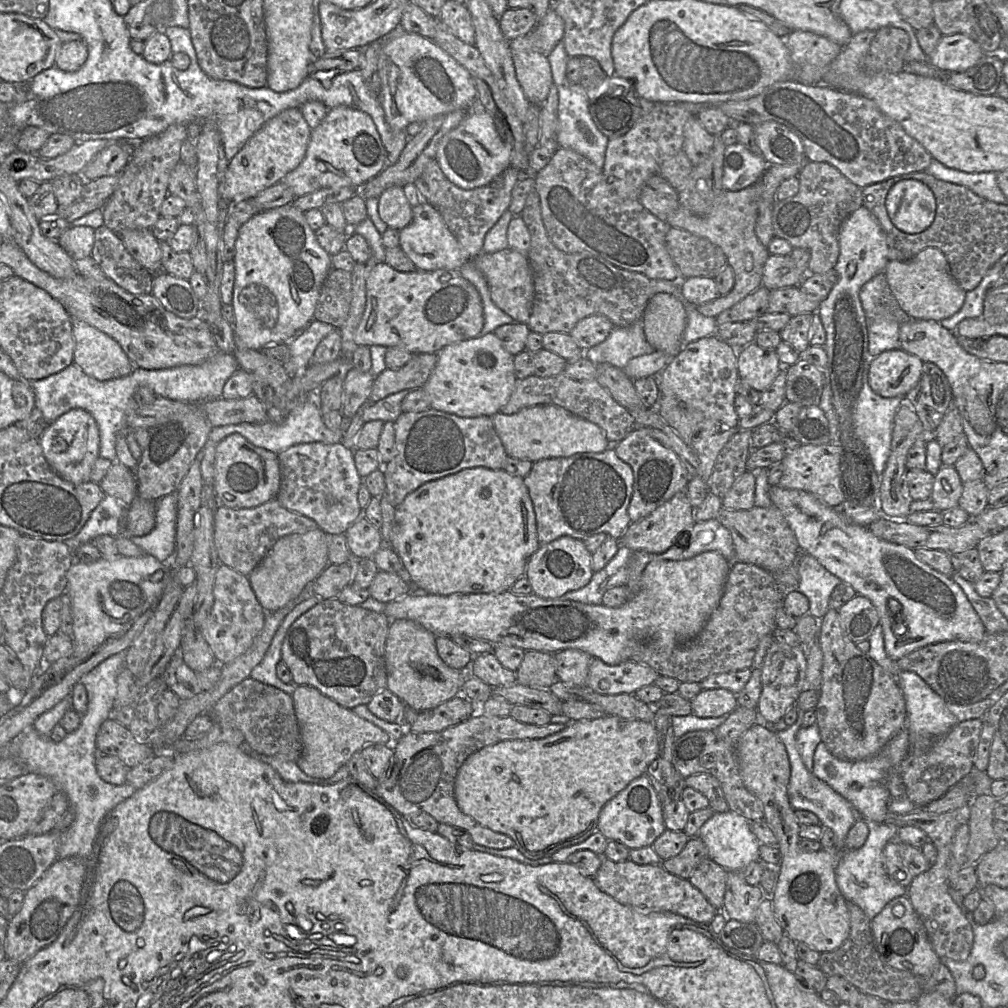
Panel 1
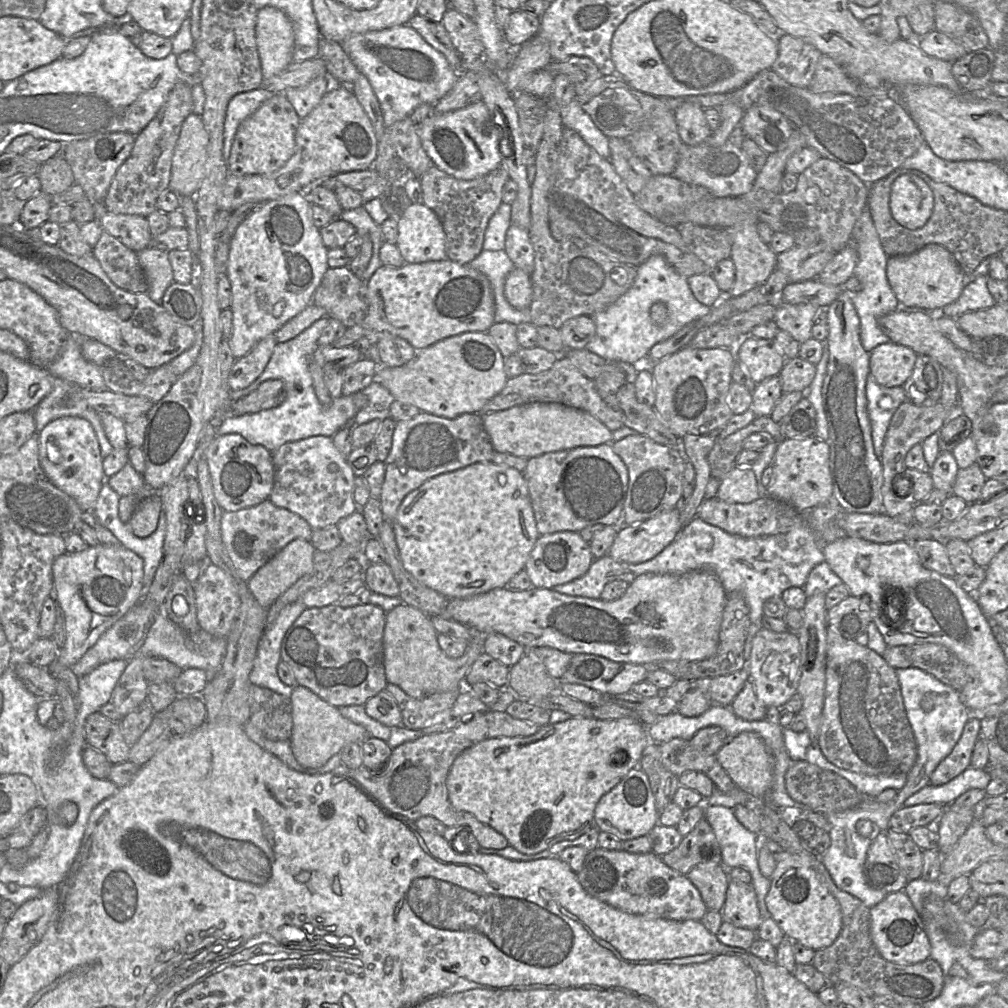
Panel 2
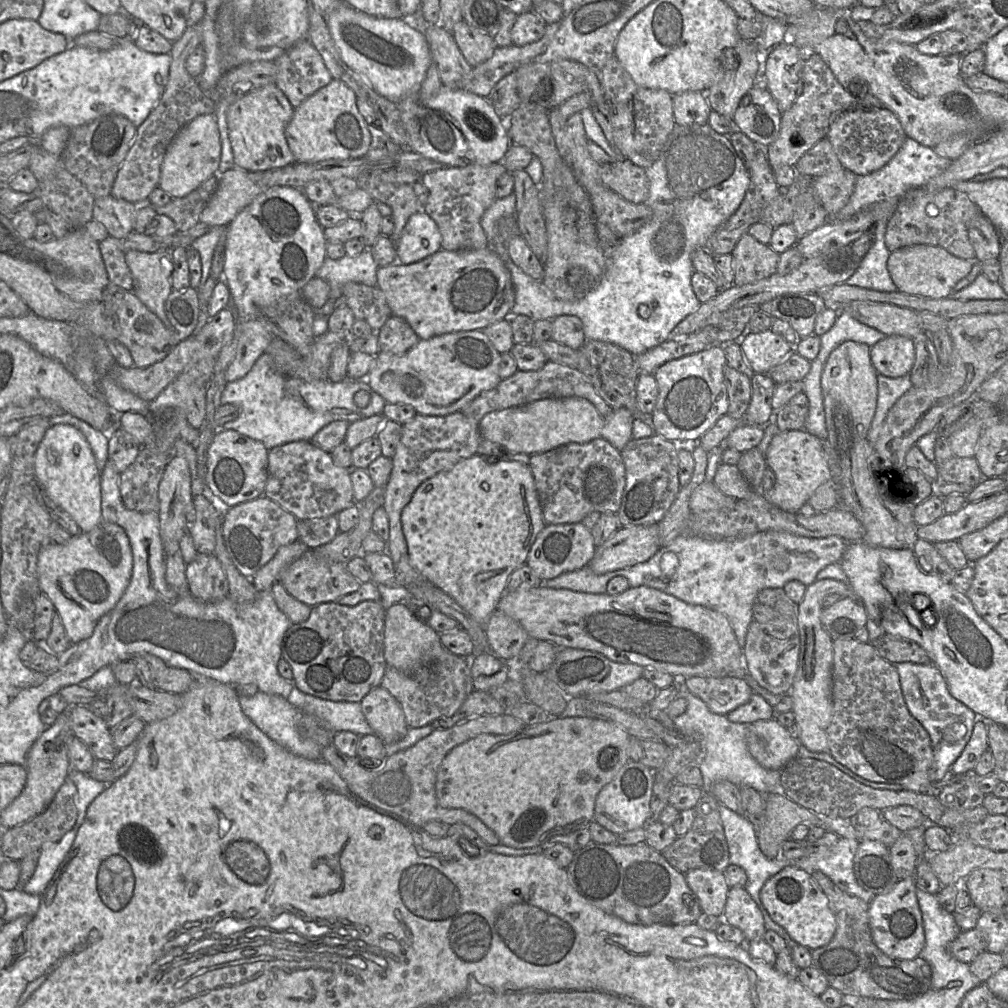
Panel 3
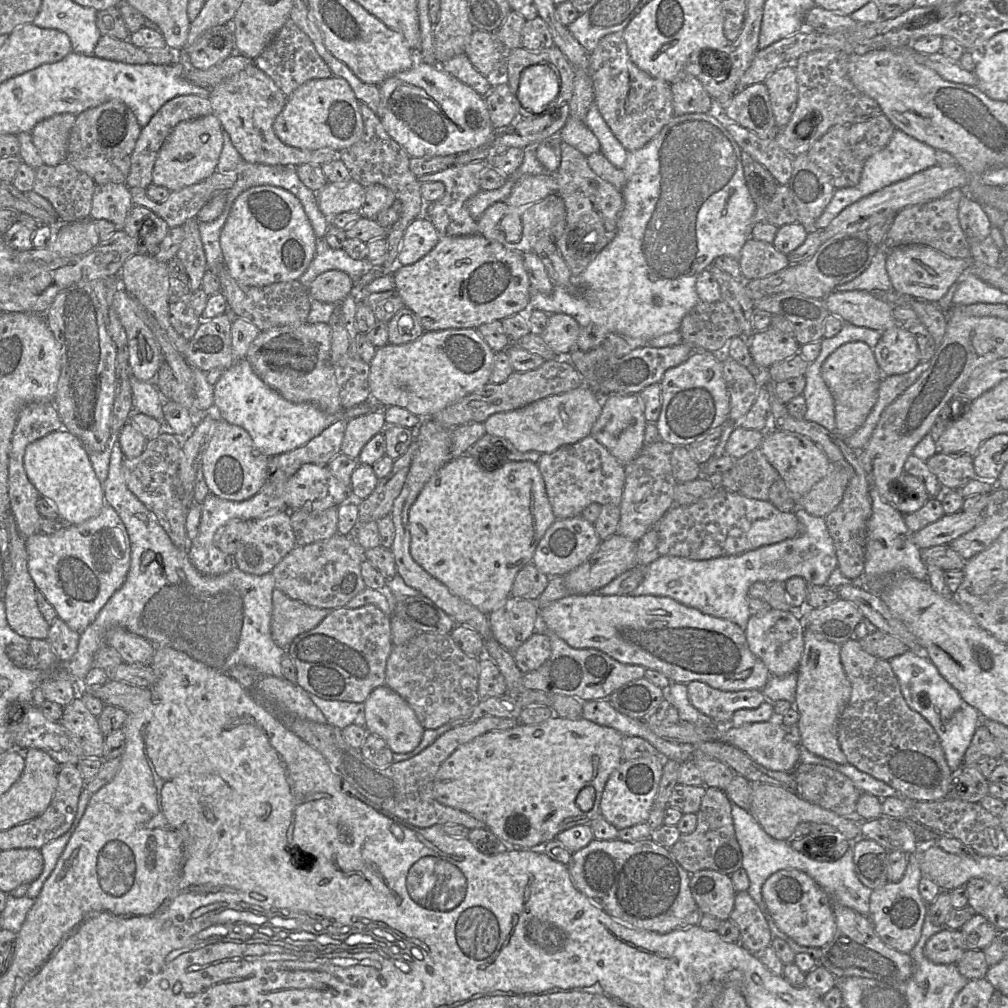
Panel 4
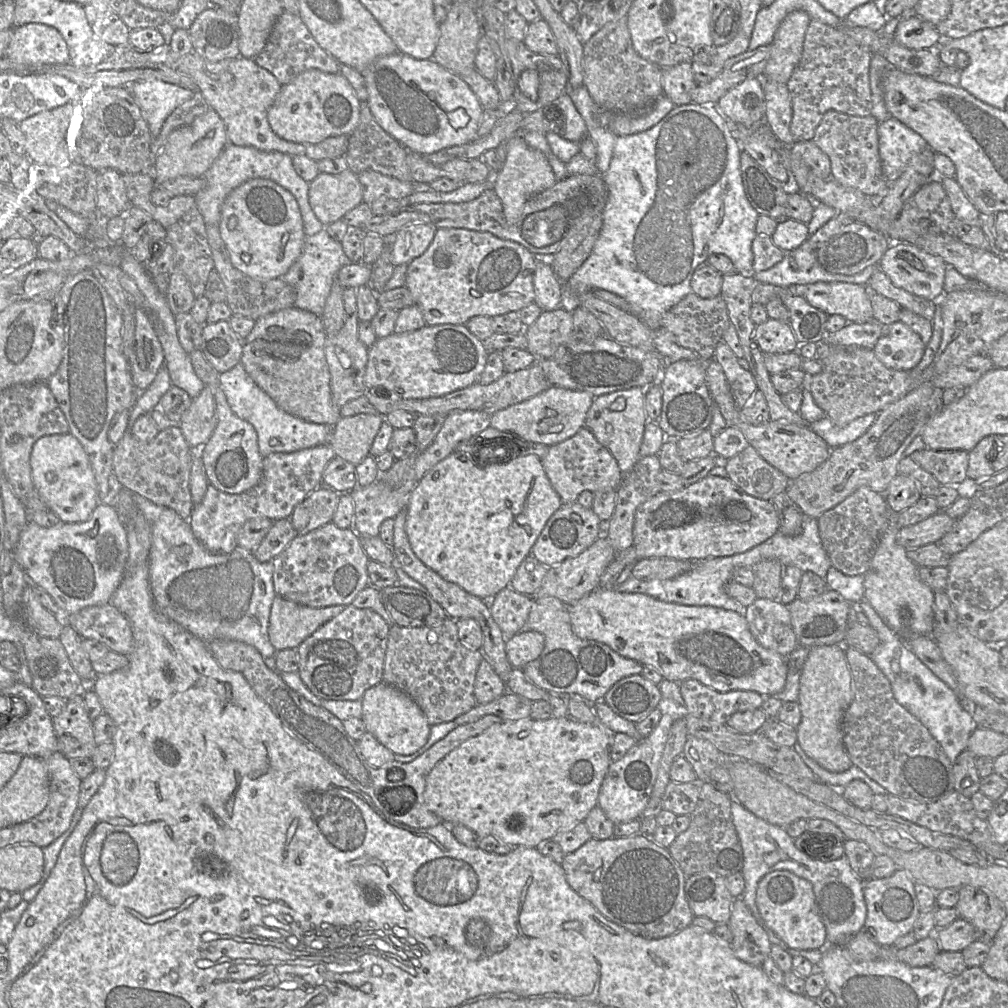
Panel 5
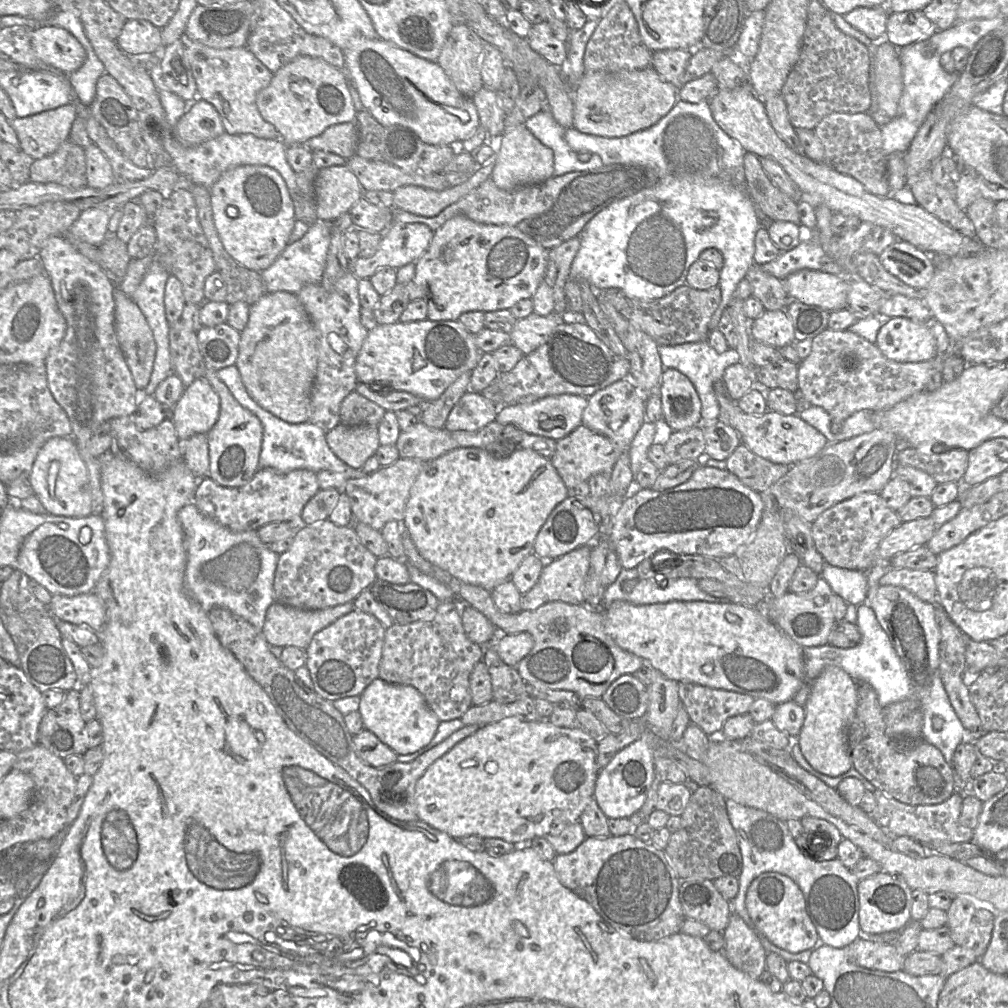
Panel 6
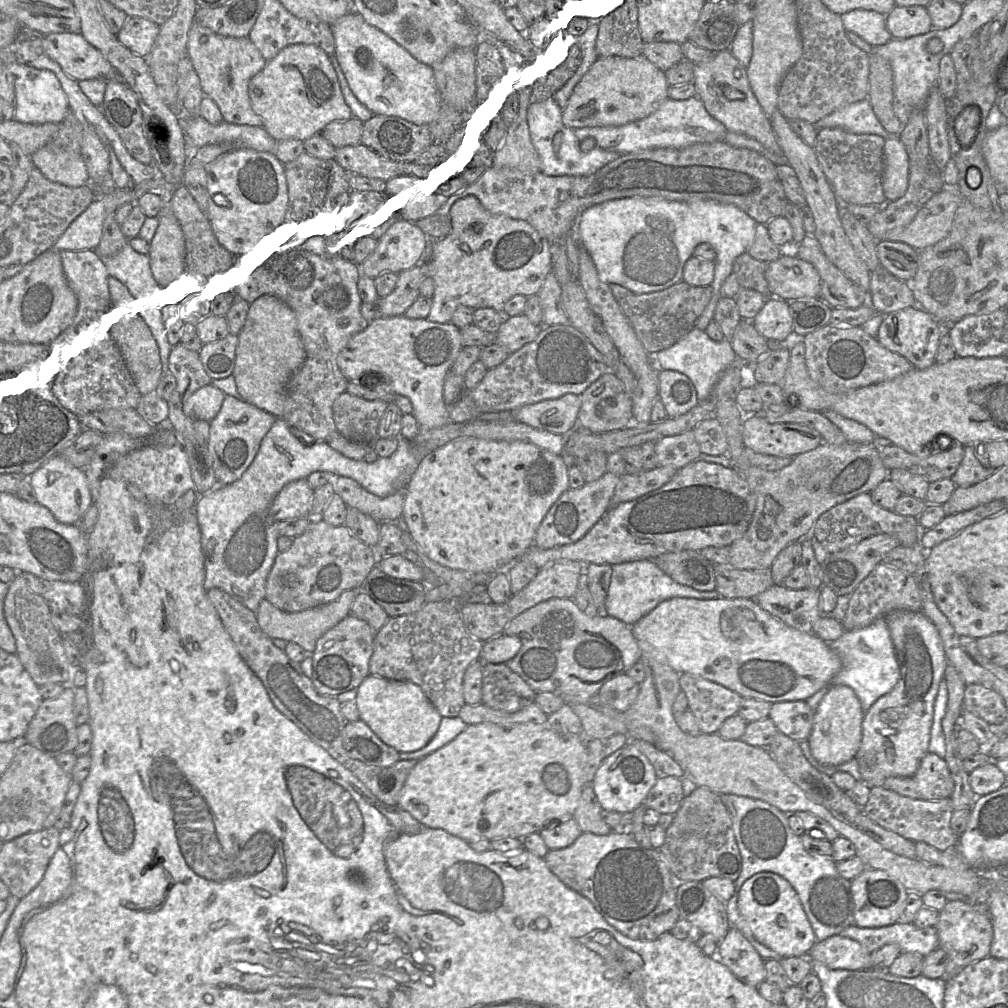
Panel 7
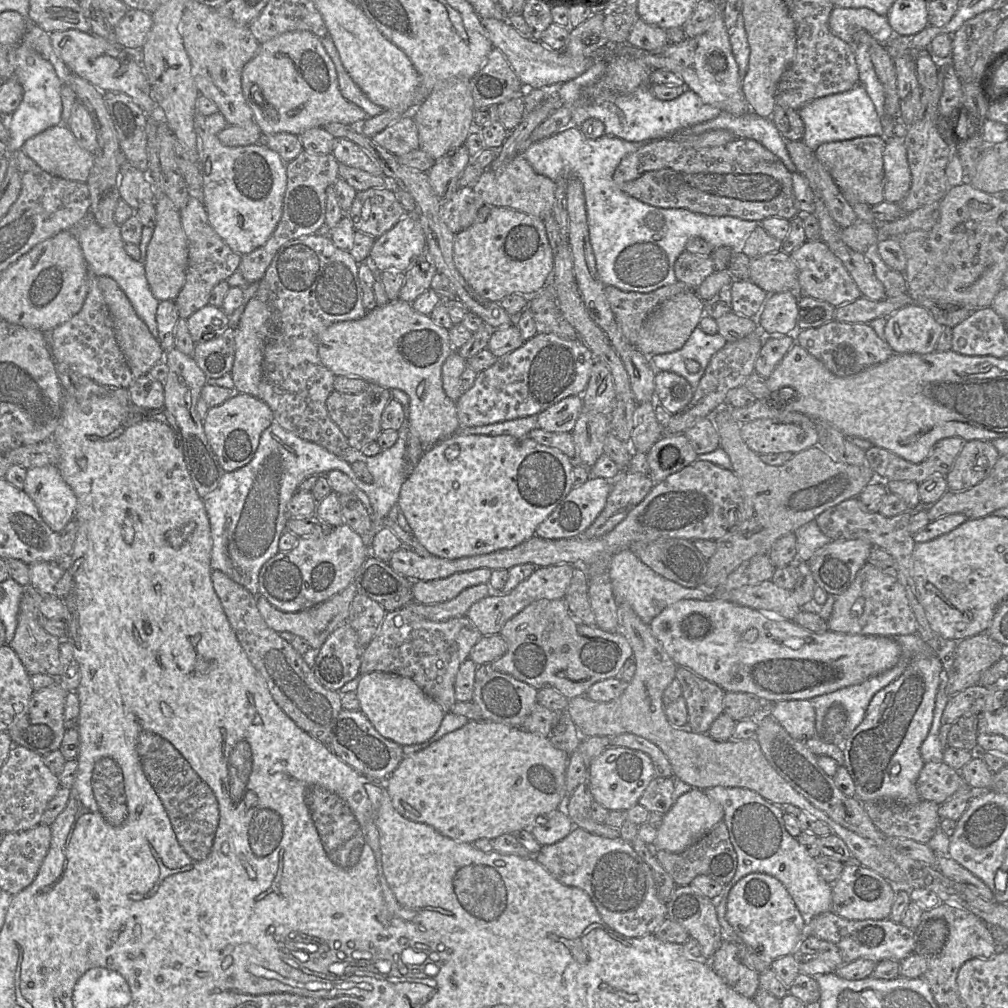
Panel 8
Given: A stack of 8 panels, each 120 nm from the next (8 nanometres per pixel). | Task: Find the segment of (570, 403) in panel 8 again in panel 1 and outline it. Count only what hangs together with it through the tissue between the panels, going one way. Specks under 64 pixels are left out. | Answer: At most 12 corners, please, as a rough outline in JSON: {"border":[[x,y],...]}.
{"border":[[560,406],[491,418],[507,455],[534,463],[607,449]]}

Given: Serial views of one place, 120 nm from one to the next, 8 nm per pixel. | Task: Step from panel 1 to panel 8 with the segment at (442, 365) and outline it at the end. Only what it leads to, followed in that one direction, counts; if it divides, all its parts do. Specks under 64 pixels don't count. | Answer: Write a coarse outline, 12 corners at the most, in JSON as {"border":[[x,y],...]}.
{"border":[[400,299],[320,334],[335,376],[405,392],[425,447],[460,427],[449,330]]}

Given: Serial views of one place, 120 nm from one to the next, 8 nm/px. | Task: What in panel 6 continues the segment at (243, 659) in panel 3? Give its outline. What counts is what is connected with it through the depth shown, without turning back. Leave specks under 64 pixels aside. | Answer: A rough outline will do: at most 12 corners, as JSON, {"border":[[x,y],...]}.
{"border":[[194,503],[184,587],[262,632],[279,554]]}

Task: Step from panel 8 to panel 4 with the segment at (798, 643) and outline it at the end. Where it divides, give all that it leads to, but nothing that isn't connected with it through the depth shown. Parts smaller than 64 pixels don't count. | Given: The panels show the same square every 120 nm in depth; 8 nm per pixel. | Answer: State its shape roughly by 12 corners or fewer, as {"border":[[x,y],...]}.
{"border":[[573,594],[539,609],[575,649],[762,690],[736,623],[670,597]]}

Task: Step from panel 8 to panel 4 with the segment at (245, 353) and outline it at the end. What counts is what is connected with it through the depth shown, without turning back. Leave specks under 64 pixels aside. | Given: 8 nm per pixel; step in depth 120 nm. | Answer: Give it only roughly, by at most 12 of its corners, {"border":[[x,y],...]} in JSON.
{"border":[[331,327],[261,331],[245,359],[283,398],[341,405]]}

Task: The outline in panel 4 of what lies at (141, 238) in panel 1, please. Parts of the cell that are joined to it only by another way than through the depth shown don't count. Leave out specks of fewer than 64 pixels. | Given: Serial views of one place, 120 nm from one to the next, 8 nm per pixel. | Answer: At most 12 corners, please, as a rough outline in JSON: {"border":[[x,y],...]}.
{"border":[[125,183],[96,185],[90,218],[123,230],[134,206]]}

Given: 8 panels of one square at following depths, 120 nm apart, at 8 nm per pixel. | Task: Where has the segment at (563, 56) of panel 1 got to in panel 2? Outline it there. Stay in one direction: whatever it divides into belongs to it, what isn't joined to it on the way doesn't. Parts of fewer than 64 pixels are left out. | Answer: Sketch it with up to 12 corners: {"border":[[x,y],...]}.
{"border":[[576,98],[561,109],[564,127],[576,131],[601,157],[609,138]]}

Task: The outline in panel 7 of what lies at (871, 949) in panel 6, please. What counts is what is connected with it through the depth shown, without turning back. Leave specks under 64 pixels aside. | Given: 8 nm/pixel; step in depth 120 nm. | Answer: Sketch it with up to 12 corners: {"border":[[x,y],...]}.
{"border":[[841,935],[806,957],[830,969],[871,969],[868,950]]}

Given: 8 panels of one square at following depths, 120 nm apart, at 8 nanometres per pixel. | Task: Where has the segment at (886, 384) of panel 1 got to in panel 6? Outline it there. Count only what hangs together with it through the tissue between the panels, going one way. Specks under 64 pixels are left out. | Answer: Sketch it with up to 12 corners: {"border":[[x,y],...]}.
{"border":[[893,317],[875,346],[901,363],[936,356],[931,323]]}

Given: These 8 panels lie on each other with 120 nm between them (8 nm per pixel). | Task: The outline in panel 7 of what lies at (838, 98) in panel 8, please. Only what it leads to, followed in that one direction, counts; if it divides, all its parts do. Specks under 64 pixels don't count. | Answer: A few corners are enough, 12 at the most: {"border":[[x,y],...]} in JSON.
{"border":[[868,98],[813,124],[853,134],[889,136]]}

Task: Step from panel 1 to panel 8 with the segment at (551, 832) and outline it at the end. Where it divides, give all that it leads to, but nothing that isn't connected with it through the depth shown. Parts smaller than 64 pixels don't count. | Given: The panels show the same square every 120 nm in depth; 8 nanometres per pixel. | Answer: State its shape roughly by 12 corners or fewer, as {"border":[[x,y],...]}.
{"border":[[469,721],[405,756],[393,806],[455,841],[567,800],[549,737]]}

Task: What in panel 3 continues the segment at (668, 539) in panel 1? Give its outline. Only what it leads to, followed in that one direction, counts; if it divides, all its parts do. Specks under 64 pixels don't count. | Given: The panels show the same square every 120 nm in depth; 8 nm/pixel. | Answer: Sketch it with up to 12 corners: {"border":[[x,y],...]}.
{"border":[[658,524],[620,527],[596,547],[597,575],[649,560]]}

